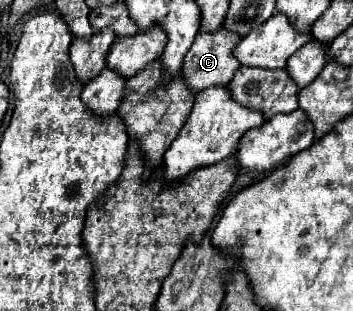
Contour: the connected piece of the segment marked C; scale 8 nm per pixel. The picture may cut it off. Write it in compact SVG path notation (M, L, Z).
M224 26L216 32L198 32L192 48L184 56L184 80L194 90L200 92L210 86L228 84L234 76L234 72L240 68L240 62L232 56L232 48L240 42L240 36L234 32L224 32Z

